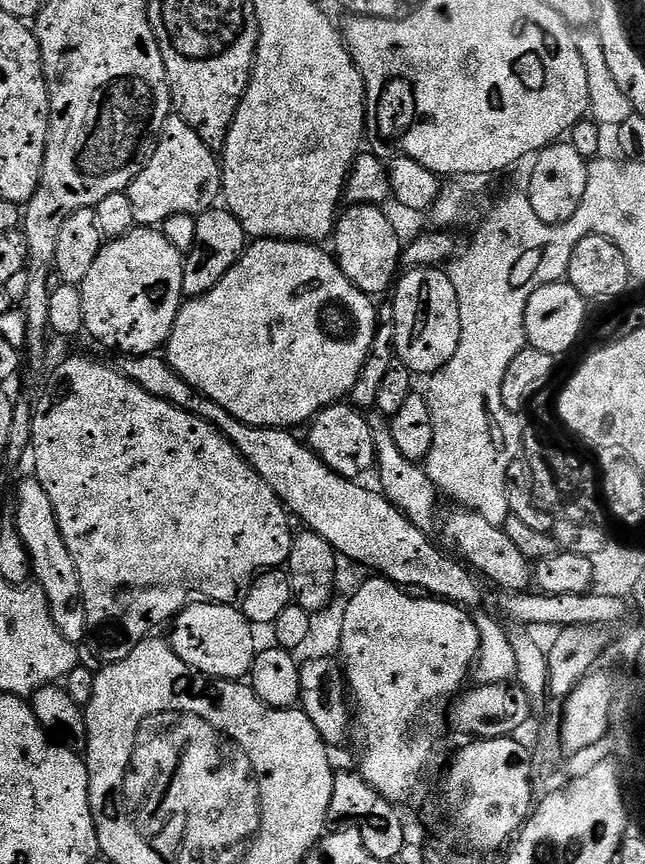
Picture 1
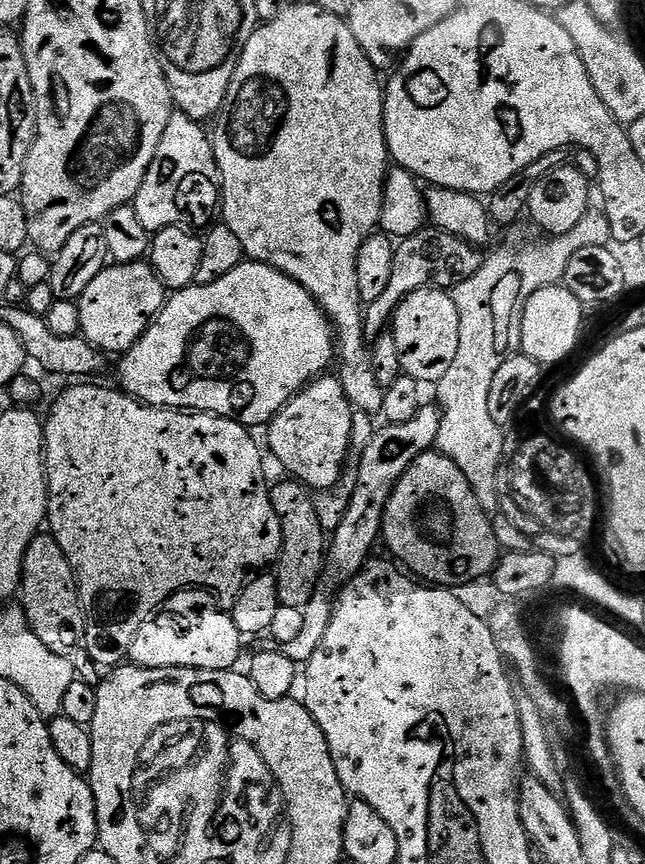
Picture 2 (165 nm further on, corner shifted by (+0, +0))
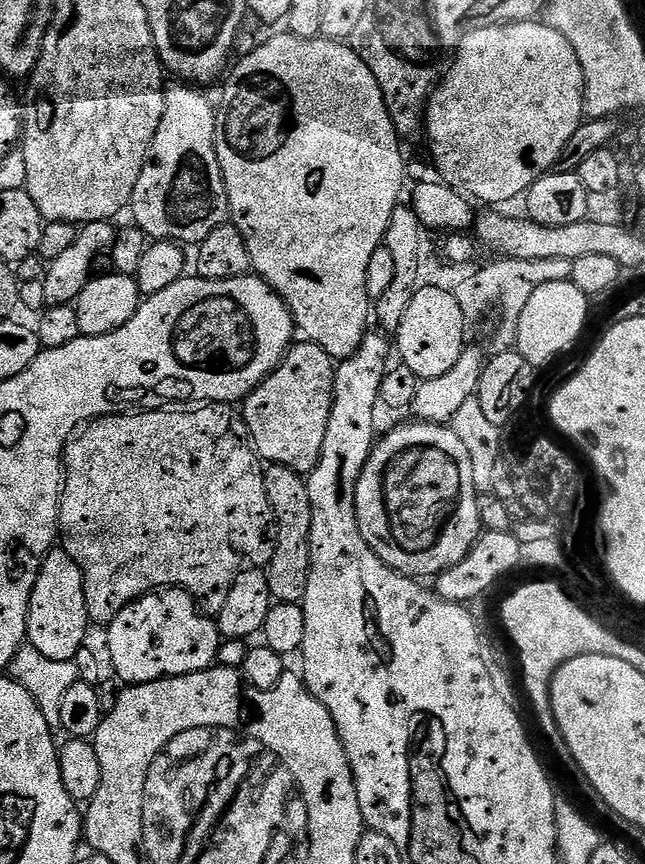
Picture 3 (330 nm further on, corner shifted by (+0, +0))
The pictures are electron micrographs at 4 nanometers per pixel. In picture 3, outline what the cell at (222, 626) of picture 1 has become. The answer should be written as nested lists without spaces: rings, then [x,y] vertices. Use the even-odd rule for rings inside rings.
[[[165,588],[141,596],[132,604],[127,604],[107,625],[108,656],[112,659],[112,668],[125,685],[145,684],[155,680],[165,680],[167,676],[185,676],[195,672],[204,672],[217,663],[222,637],[217,621],[204,615],[197,601],[182,588]]]

